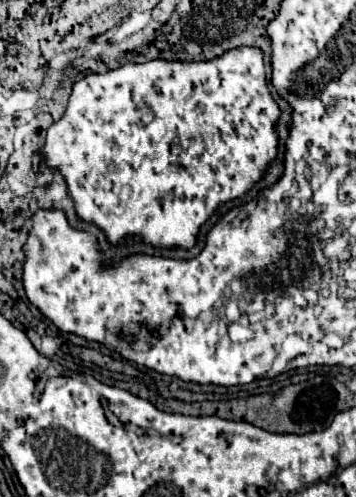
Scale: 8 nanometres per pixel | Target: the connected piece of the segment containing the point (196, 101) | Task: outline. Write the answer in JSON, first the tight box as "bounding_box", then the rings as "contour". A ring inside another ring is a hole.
{"bounding_box":[47,49,279,249],"contour":[[[233,49],[231,53],[223,53],[223,57],[217,57],[215,61],[199,61],[195,65],[191,63],[183,65],[181,61],[161,61],[161,59],[141,63],[141,65],[123,65],[103,75],[87,75],[85,79],[73,85],[73,93],[71,93],[65,117],[53,123],[47,131],[49,165],[57,167],[63,173],[69,193],[75,201],[77,215],[85,221],[93,221],[95,225],[99,225],[111,243],[125,243],[127,235],[141,235],[149,245],[155,245],[155,247],[191,249],[195,245],[199,225],[213,215],[217,205],[247,193],[251,185],[261,179],[269,161],[275,159],[277,137],[275,137],[273,125],[277,119],[279,119],[279,107],[275,99],[269,95],[263,55],[259,49]]]}

